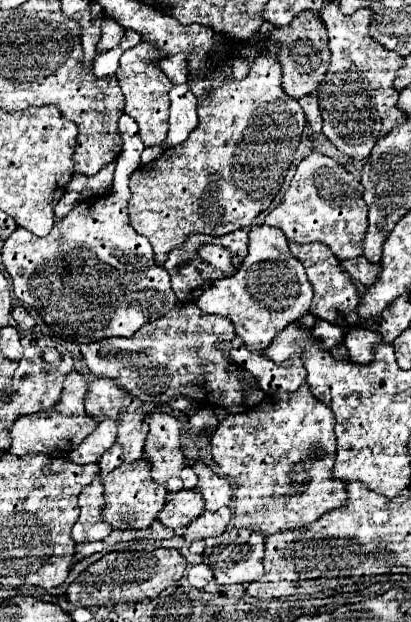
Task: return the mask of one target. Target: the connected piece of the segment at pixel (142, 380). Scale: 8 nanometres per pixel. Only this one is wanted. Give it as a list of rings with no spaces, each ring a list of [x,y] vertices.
[[[190,304],[188,308],[176,306],[166,316],[148,322],[132,338],[104,338],[78,346],[88,370],[94,376],[114,378],[120,388],[144,402],[158,404],[182,394],[202,404],[220,404],[226,410],[238,414],[246,410],[240,378],[232,374],[232,358],[226,358],[214,348],[216,342],[234,338],[236,332],[230,320],[204,314],[196,304]]]

